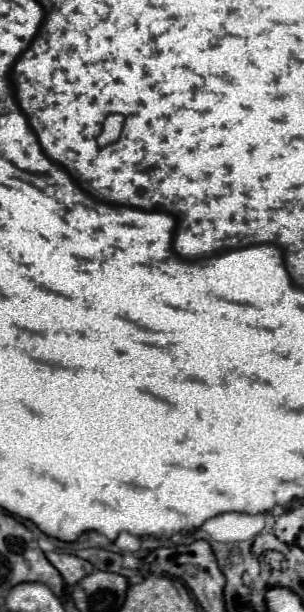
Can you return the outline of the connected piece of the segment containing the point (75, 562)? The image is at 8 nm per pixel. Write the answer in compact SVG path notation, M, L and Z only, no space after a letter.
M57 550L46 552L46 558L60 570L62 578L70 584L76 586L76 582L80 582L84 576L94 572L94 566L88 560L82 560L74 554L62 553Z

